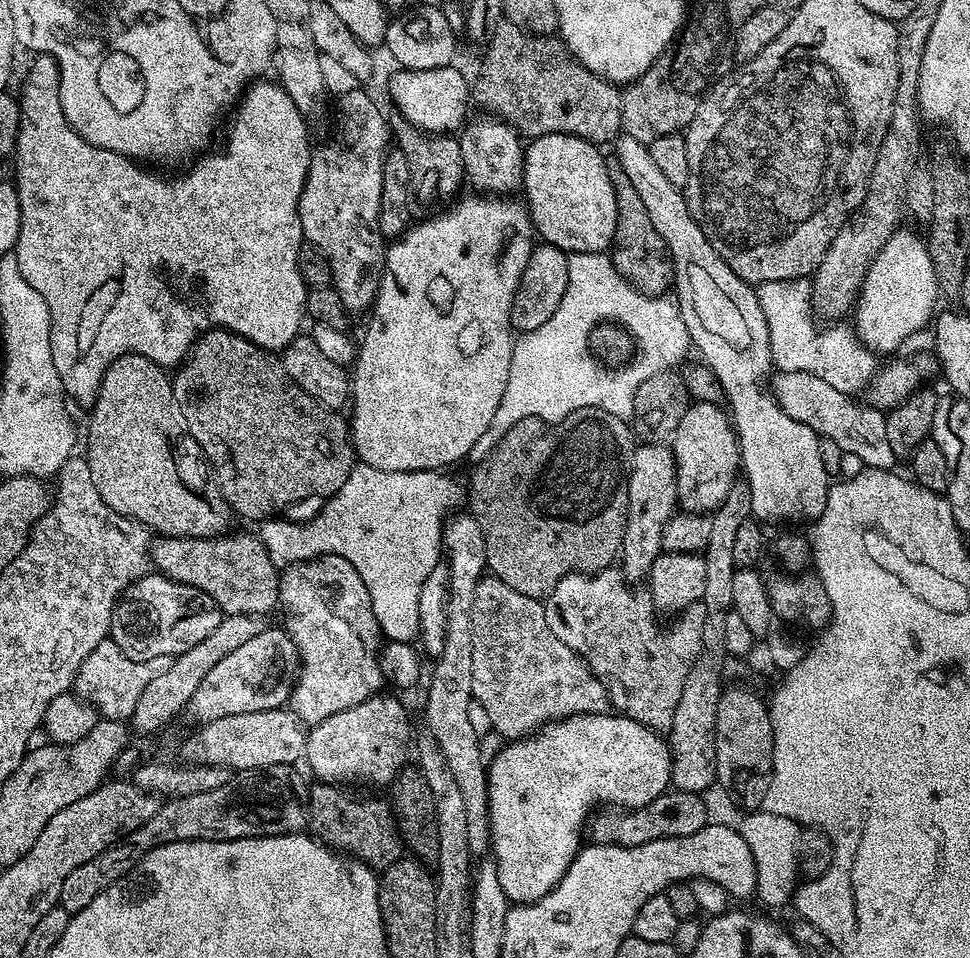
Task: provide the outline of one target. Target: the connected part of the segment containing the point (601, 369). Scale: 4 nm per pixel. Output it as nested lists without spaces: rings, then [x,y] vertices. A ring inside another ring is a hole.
[[[603,252],[571,253],[566,294],[562,294],[558,310],[554,310],[546,326],[523,333],[513,343],[510,374],[502,402],[498,402],[490,426],[486,426],[482,438],[474,442],[467,459],[472,462],[481,460],[525,416],[551,422],[561,420],[579,408],[601,408],[631,421],[628,376],[636,384],[646,382],[650,374],[675,369],[687,352],[690,352],[688,331],[682,322],[680,308],[671,295],[647,296],[626,283],[622,274],[614,270],[611,255]],[[601,322],[615,322],[622,326],[634,341],[634,355],[616,369],[599,364],[588,349],[588,340],[590,344],[594,329]]]

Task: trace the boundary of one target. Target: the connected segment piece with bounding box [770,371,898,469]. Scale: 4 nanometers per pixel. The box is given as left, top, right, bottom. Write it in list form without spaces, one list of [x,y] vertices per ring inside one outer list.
[[[777,371],[771,377],[770,387],[776,403],[794,418],[794,422],[802,422],[802,426],[810,426],[821,441],[837,444],[844,452],[857,456],[864,468],[891,469],[898,457],[890,450],[890,438],[886,435],[886,415],[881,409],[868,402],[859,404],[847,392],[834,390],[830,382],[822,382],[814,374],[805,372]]]

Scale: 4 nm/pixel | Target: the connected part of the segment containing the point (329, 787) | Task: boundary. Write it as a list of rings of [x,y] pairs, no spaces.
[[[316,782],[308,790],[308,822],[311,835],[337,852],[360,860],[373,870],[394,866],[405,855],[406,845],[396,825],[396,815],[387,799],[351,796],[351,791],[335,784]]]

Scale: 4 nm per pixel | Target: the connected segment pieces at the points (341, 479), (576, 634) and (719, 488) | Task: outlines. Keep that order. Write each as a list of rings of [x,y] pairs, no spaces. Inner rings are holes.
[[[223,326],[209,327],[207,332],[201,332],[199,338],[192,341],[192,347],[187,353],[186,359],[175,369],[171,377],[172,393],[178,402],[178,410],[182,410],[182,418],[188,427],[188,433],[196,439],[198,446],[208,457],[208,462],[212,466],[212,475],[220,492],[224,496],[224,501],[237,517],[245,516],[248,520],[263,522],[269,518],[279,517],[287,510],[291,504],[300,504],[303,500],[308,500],[311,496],[327,498],[333,496],[339,488],[344,485],[346,478],[350,478],[354,467],[354,449],[350,435],[350,424],[347,419],[340,417],[339,411],[322,406],[286,370],[283,359],[275,351],[267,348],[259,348],[254,340],[247,340],[238,332],[226,330]]]
[[[616,566],[603,568],[601,572],[566,574],[543,597],[542,603],[546,626],[550,626],[550,630],[554,630],[554,634],[566,642],[566,646],[574,649],[577,656],[588,663],[589,670],[608,691],[611,707],[619,715],[629,716],[634,722],[653,728],[655,732],[667,733],[674,722],[678,698],[682,698],[682,686],[702,652],[704,623],[710,619],[710,613],[703,603],[688,605],[673,619],[677,620],[669,628],[663,628],[656,621],[658,609],[653,606],[651,595],[643,587],[629,586],[623,571]]]
[[[702,400],[689,403],[686,414],[682,414],[682,422],[677,432],[671,433],[670,447],[676,460],[678,475],[676,477],[676,499],[679,507],[687,512],[703,512],[711,514],[730,494],[734,477],[740,468],[740,447],[736,441],[736,430],[732,427],[729,413],[719,403]]]

